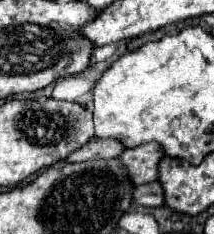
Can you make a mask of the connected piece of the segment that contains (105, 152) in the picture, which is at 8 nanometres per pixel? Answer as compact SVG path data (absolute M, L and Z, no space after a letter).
M93 138L81 150L69 154L69 158L65 158L65 162L85 162L85 160L93 160L93 158L109 160L109 158L117 158L123 150L125 150L125 146L121 146L121 142L117 142L113 138Z

